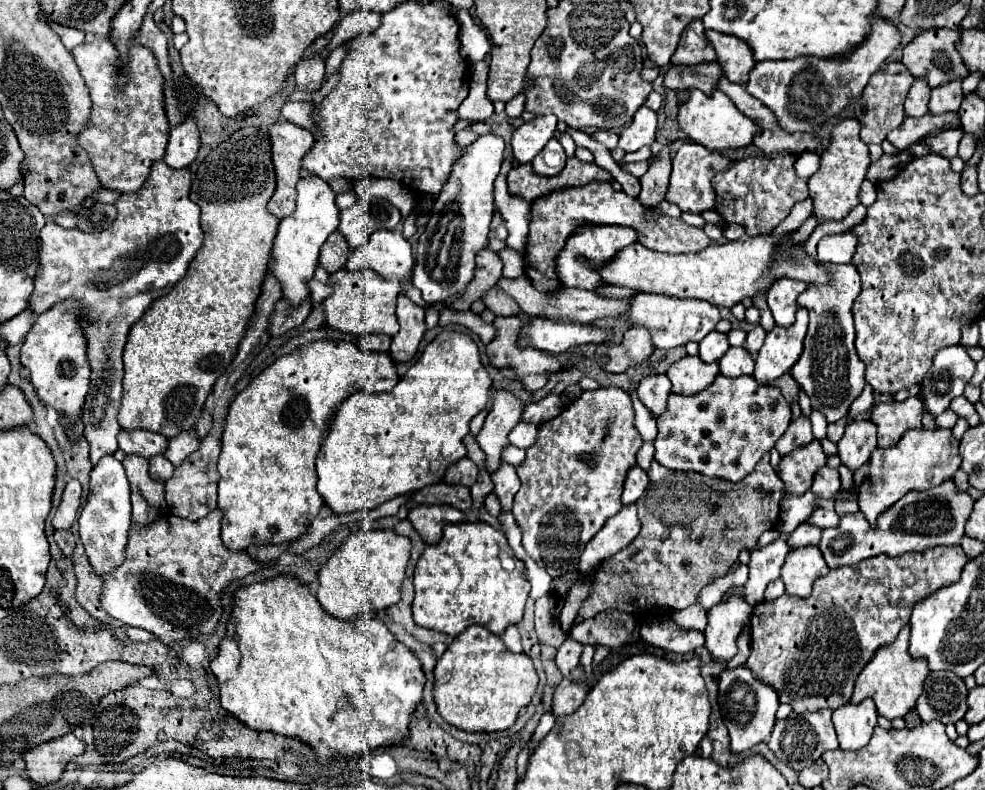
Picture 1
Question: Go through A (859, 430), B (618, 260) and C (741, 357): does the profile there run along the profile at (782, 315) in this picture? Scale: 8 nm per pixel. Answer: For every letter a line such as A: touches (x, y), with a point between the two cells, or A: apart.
A: apart
B: touches (788, 277)
C: apart

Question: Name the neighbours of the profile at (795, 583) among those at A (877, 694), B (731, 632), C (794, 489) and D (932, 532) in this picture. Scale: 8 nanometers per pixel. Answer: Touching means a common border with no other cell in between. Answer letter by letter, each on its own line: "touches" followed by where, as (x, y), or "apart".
A: apart
B: apart
C: apart
D: touches (823, 557)

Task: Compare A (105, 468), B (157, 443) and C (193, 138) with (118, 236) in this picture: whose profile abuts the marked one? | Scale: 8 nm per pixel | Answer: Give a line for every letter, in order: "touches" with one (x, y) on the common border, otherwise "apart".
A: touches (101, 457)
B: touches (117, 439)
C: touches (173, 167)

